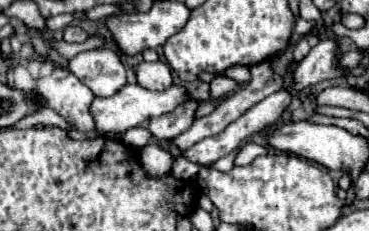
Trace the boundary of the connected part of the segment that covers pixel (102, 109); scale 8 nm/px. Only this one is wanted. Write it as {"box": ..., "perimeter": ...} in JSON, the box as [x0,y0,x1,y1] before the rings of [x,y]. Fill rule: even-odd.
{"box":[91,83,191,133],"perimeter":[[[127,83],[121,91],[117,91],[111,97],[97,97],[91,105],[91,113],[95,117],[95,123],[97,123],[99,131],[125,133],[127,129],[143,125],[145,121],[149,121],[153,117],[171,113],[173,109],[177,109],[179,105],[185,105],[187,101],[191,101],[191,97],[189,97],[189,93],[183,85],[171,85],[169,89],[163,89],[163,91],[149,91],[149,89],[143,89],[139,85]]]}

